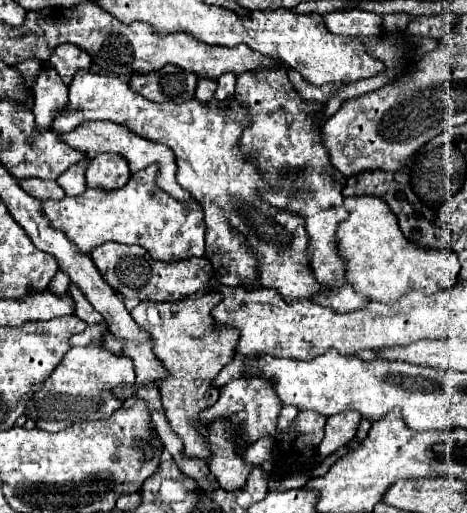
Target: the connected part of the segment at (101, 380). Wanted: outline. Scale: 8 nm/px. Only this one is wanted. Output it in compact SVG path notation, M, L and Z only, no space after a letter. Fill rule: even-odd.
M104 344L74 346L66 352L66 356L56 366L56 370L50 374L48 380L32 386L34 394L30 402L26 404L24 414L26 418L34 420L40 430L46 430L46 432L60 432L72 426L74 422L108 418L114 410L122 406L122 402L114 398L110 390L114 386L132 384L132 382L134 382L134 368L132 368L130 358L110 354L104 348ZM100 398L102 398L102 406L90 406L90 412L86 412L86 400L92 404L94 400L100 400Z

